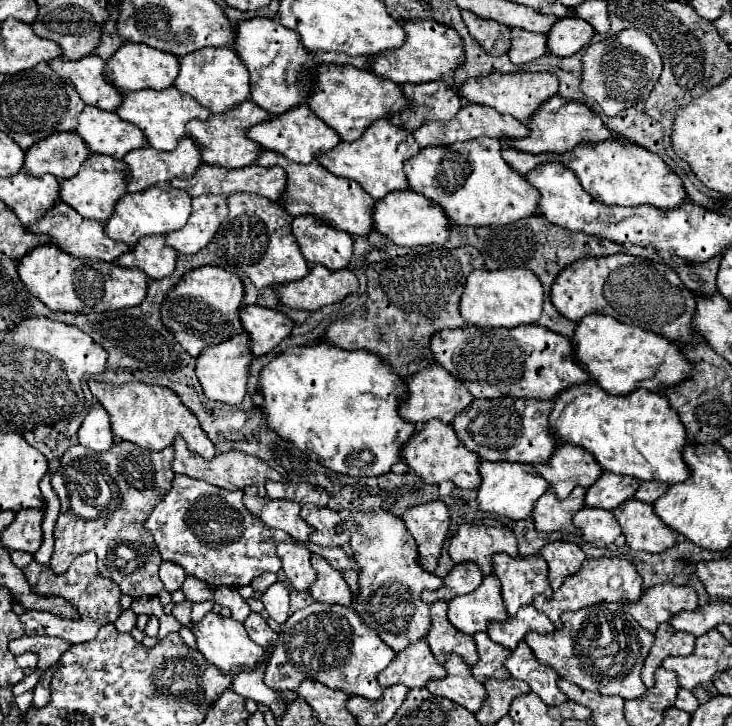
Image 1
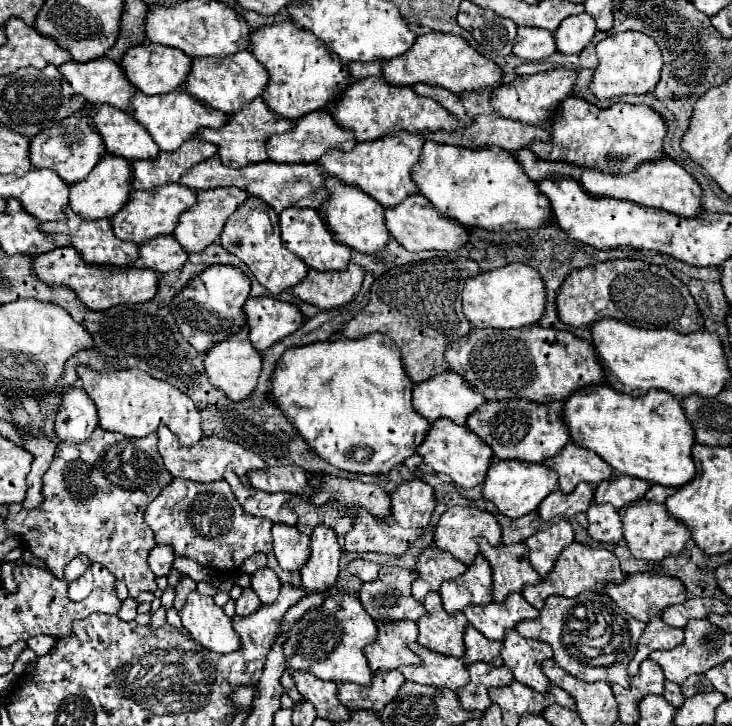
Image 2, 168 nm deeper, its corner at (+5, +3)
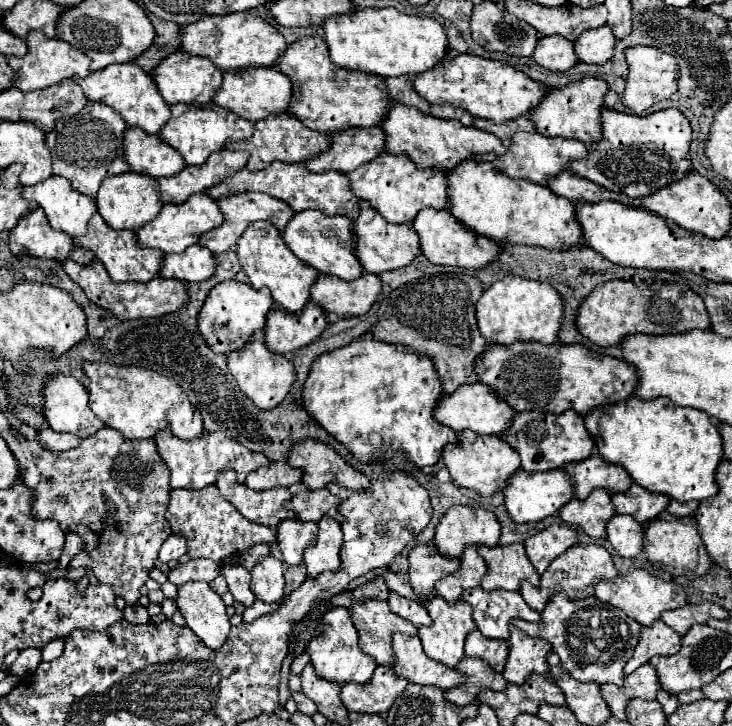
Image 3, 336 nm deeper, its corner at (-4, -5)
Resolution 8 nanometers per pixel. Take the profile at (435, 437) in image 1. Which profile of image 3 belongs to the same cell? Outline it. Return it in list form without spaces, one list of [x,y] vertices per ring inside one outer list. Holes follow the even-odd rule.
[[[466,430],[458,436],[458,440],[460,440],[458,444],[448,446],[442,452],[442,460],[456,486],[472,488],[482,496],[492,496],[494,492],[504,490],[510,480],[508,476],[520,470],[520,456],[498,436],[486,436],[486,434]]]

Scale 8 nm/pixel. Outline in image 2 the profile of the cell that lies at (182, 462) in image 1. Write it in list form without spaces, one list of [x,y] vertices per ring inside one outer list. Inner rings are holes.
[[[159,428],[157,430],[159,436],[159,454],[165,462],[165,468],[171,472],[171,476],[179,476],[179,478],[187,478],[193,482],[215,482],[215,480],[223,480],[223,474],[227,470],[227,466],[231,464],[235,468],[235,474],[241,478],[241,482],[245,486],[249,486],[249,470],[255,468],[267,468],[267,464],[251,450],[235,444],[233,440],[225,440],[225,438],[201,438],[199,444],[195,446],[181,446],[177,436],[167,428]]]

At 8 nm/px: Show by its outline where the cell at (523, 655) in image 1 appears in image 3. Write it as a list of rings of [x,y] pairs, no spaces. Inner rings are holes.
[[[510,624],[508,642],[510,642],[510,654],[508,654],[504,672],[502,672],[506,682],[522,684],[526,680],[526,676],[530,676],[530,674],[546,674],[548,672],[546,656],[552,648],[546,640],[532,638]]]

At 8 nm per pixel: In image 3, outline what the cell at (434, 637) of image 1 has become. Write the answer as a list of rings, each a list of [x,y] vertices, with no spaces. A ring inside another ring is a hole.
[[[434,596],[432,602],[428,604],[428,614],[432,618],[432,624],[418,628],[418,636],[422,640],[424,652],[432,660],[438,660],[438,662],[454,668],[456,662],[460,662],[460,658],[464,656],[464,640],[466,640],[468,632],[472,632],[476,628],[474,620],[472,620],[472,608],[464,600],[458,600],[456,604],[448,604],[442,596]]]

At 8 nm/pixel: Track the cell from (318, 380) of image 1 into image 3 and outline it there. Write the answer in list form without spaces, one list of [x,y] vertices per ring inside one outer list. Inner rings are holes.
[[[358,338],[348,346],[318,356],[310,368],[302,392],[308,412],[312,412],[326,432],[342,442],[358,460],[374,462],[380,458],[390,458],[396,450],[402,450],[416,464],[416,468],[434,466],[446,444],[458,444],[458,434],[432,416],[432,410],[438,406],[442,396],[444,392],[438,370],[428,356],[414,352],[408,346],[378,342],[374,338]]]

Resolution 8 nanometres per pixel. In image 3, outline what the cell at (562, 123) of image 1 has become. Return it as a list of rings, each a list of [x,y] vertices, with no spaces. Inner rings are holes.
[[[606,108],[602,110],[602,130],[604,138],[590,146],[588,156],[584,160],[572,162],[568,168],[606,190],[624,192],[630,198],[642,198],[682,180],[692,170],[692,128],[688,118],[676,108],[652,112],[646,116]]]

